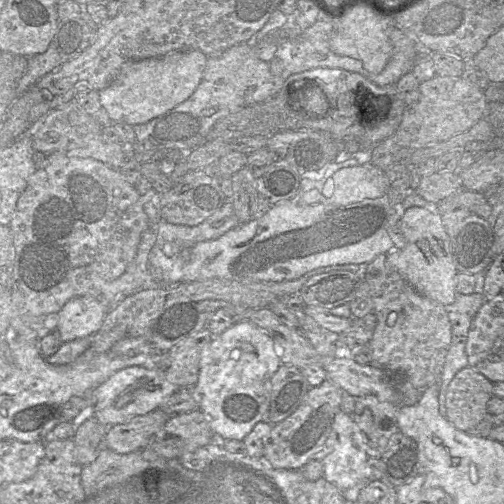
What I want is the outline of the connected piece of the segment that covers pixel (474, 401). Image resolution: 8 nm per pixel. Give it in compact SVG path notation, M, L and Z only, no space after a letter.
M471 367L459 370L446 392L446 418L458 430L488 438L494 427L487 405L493 383Z

